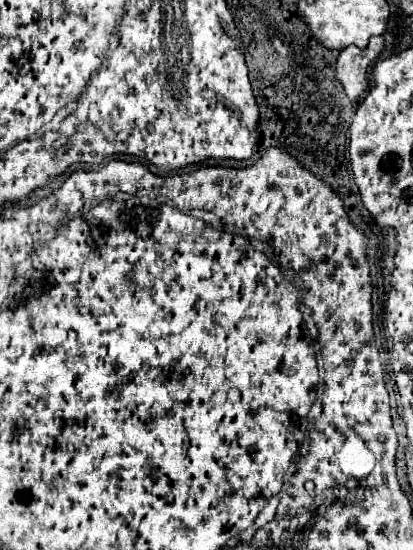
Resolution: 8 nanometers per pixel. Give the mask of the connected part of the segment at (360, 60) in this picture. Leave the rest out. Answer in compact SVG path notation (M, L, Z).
M374 36L370 38L364 50L356 46L348 46L340 52L338 64L336 64L336 78L344 86L344 92L350 100L356 100L368 88L366 72L372 60L382 52L382 46L384 46L382 36Z

